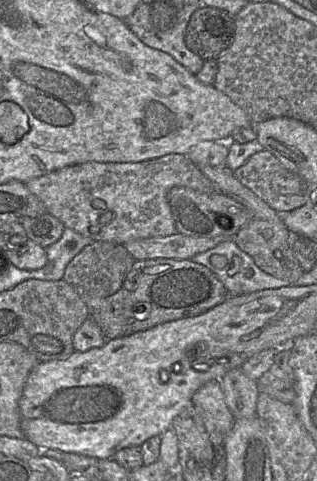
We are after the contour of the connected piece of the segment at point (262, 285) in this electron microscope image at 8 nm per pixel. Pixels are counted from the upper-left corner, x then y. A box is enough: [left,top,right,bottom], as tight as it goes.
[208,239,290,296]

